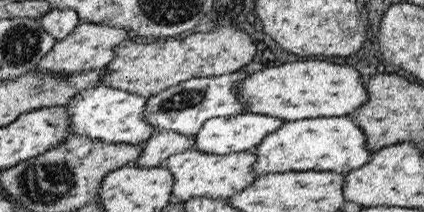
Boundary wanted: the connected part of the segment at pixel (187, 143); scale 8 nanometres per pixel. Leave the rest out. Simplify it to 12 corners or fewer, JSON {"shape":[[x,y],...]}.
{"shape":[[156,132],[140,144],[131,165],[160,167],[174,154],[192,149],[194,139]]}

